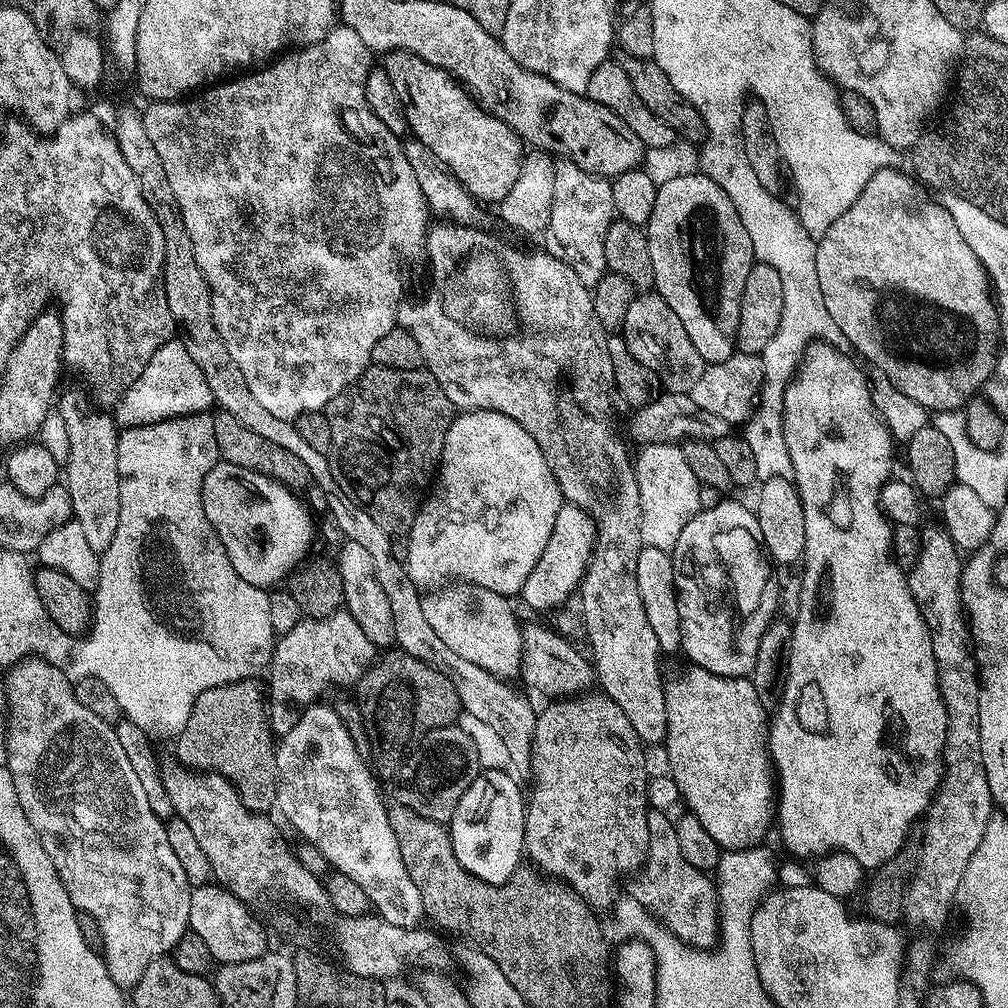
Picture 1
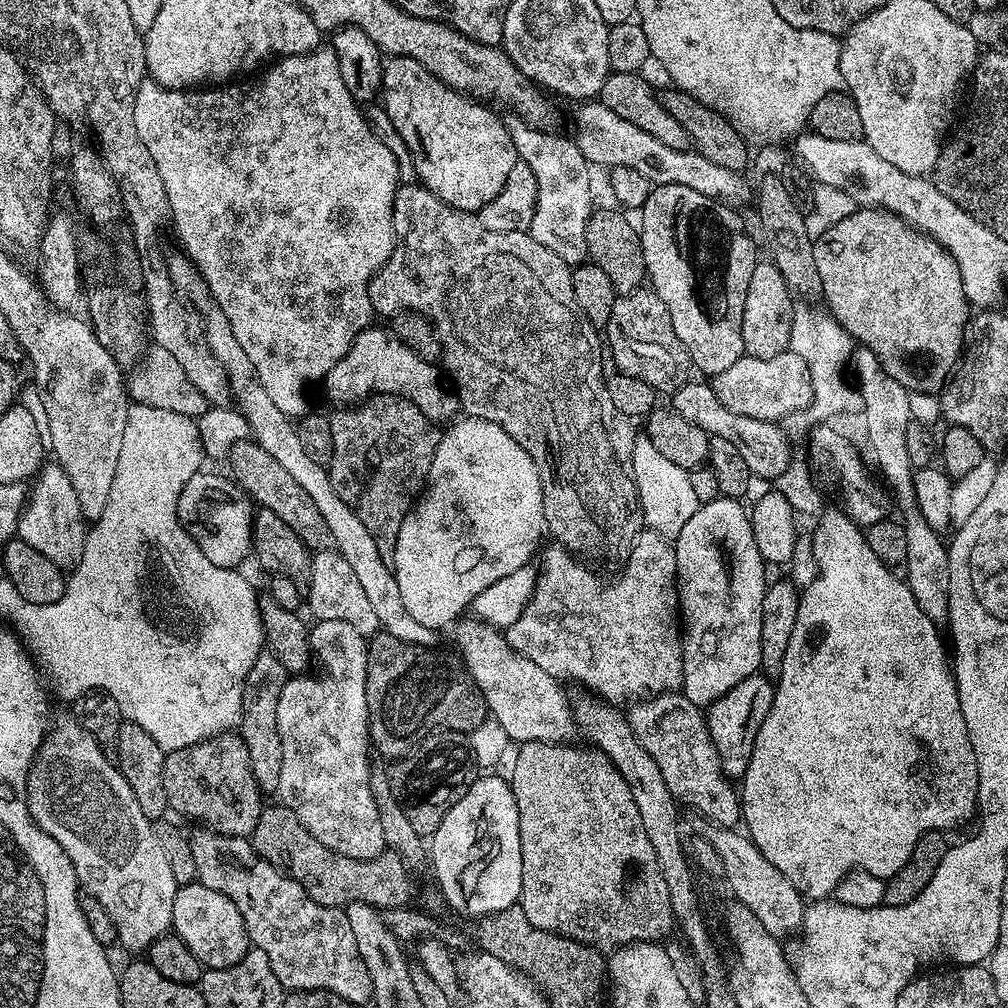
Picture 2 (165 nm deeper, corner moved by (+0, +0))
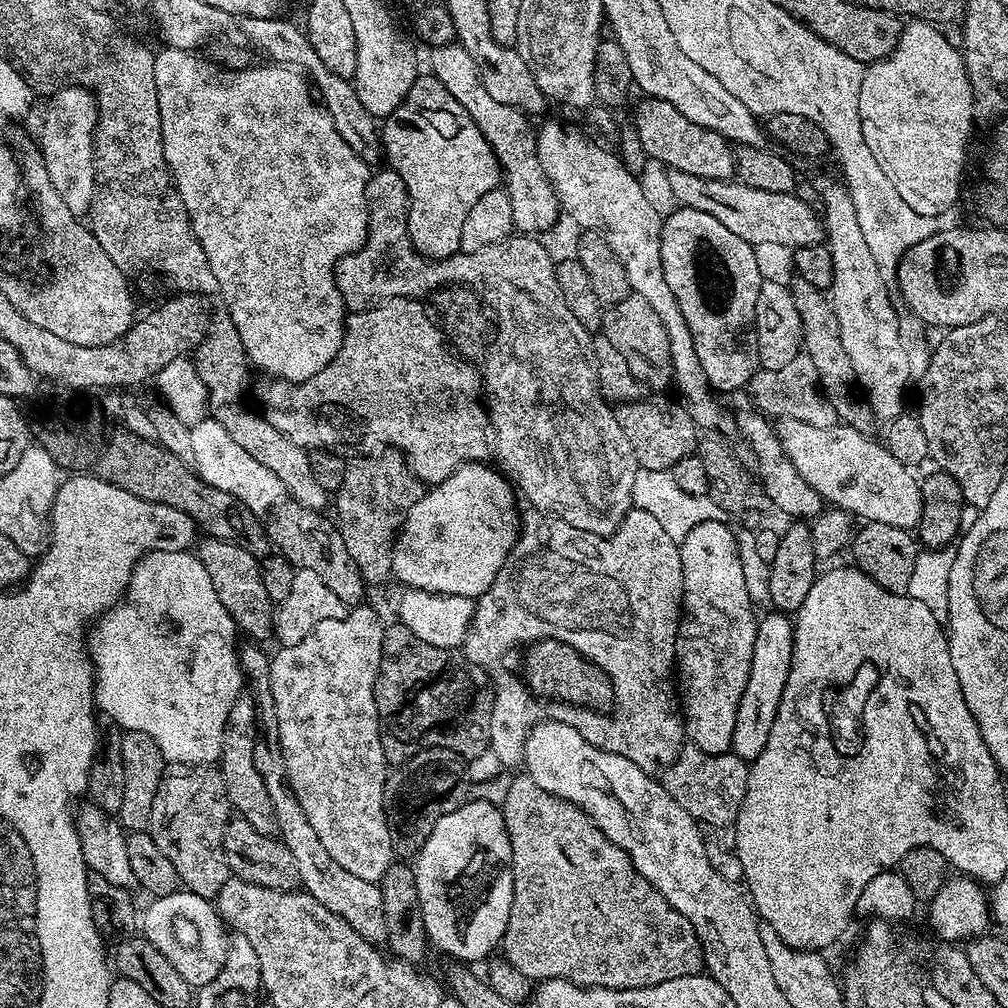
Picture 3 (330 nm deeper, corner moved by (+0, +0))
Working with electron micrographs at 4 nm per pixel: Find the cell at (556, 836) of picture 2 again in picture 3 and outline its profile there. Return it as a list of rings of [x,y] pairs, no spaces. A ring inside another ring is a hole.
[[[520,774],[520,777],[504,792],[502,811],[506,822],[506,834],[510,838],[514,882],[510,918],[502,941],[502,956],[503,959],[508,960],[510,966],[520,970],[533,982],[563,978],[580,985],[581,988],[617,988],[618,990],[658,986],[670,978],[701,975],[705,967],[704,945],[701,944],[694,926],[690,926],[690,922],[682,918],[682,914],[678,914],[678,910],[674,910],[674,906],[670,906],[670,902],[666,902],[666,898],[662,898],[662,894],[658,894],[658,890],[654,890],[650,882],[642,878],[642,874],[638,874],[638,870],[632,865],[632,859],[614,842],[610,842],[610,838],[606,838],[602,829],[580,807],[542,790],[542,786],[538,786],[528,775]]]

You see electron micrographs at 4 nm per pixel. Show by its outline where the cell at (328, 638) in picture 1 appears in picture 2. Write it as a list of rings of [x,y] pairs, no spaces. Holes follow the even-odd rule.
[[[260,651],[254,666],[250,666],[250,674],[246,674],[244,679],[244,693],[240,707],[238,734],[246,746],[246,754],[250,756],[250,770],[256,783],[265,793],[270,794],[276,792],[278,778],[282,774],[282,742],[278,738],[276,707],[285,679],[286,673],[282,662],[278,662],[278,658],[274,658],[272,652]]]

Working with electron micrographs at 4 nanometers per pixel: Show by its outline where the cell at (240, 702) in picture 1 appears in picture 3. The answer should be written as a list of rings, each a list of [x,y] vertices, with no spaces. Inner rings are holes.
[[[173,763],[165,767],[146,831],[154,838],[154,846],[170,858],[177,881],[207,900],[218,895],[230,878],[224,853],[224,831],[229,819],[226,782],[219,767]]]

